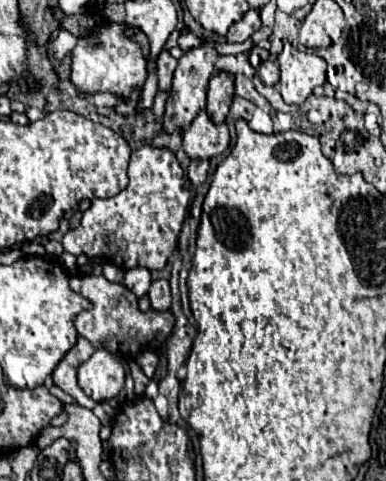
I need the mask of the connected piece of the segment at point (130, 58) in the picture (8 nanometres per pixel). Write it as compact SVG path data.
M104 19L100 25L92 27L86 37L78 39L76 47L70 51L72 59L70 81L76 85L78 91L88 95L112 93L118 95L120 99L128 99L134 89L144 85L148 77L146 59L142 55L142 47L130 35L126 35L128 27L130 25L126 23L112 23Z

